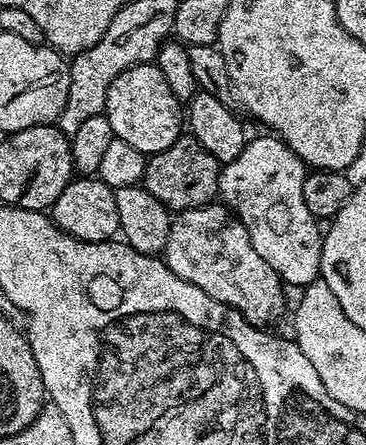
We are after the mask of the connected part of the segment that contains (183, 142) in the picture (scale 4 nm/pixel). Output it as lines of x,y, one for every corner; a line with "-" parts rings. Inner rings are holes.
181,137
169,145
169,149
161,149
161,153
150,156
143,174
141,186
153,193
161,205
165,205
172,213
188,211
194,207
204,207
207,203
216,202
219,195
220,163
197,142
190,137

